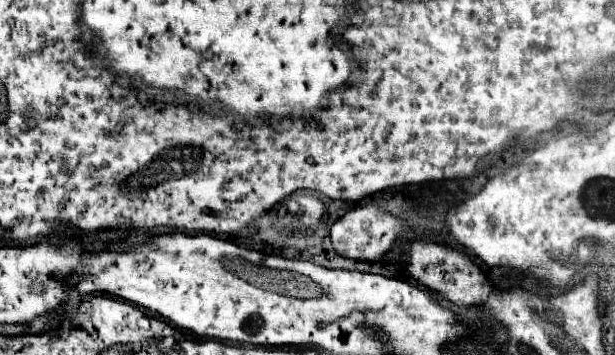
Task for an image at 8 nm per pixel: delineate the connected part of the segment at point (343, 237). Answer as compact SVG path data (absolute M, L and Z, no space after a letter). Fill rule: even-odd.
M358 206L340 217L332 225L332 247L334 251L344 257L344 259L354 259L354 261L380 261L388 251L394 241L398 241L404 233L408 231L406 225L400 225L400 219L394 219L392 213L386 212L381 208L368 208Z

